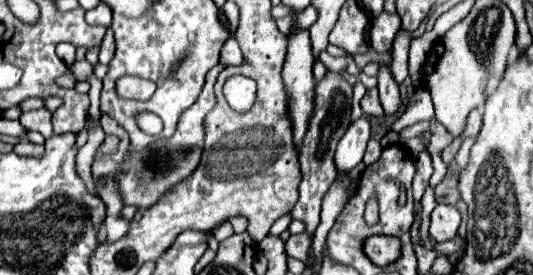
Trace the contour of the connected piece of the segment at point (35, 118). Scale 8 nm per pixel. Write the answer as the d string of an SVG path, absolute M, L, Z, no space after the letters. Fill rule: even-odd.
M41 108L41 110L31 110L21 114L19 122L27 128L27 131L38 131L44 138L49 138L53 135L53 127L51 123L51 114L49 110Z

